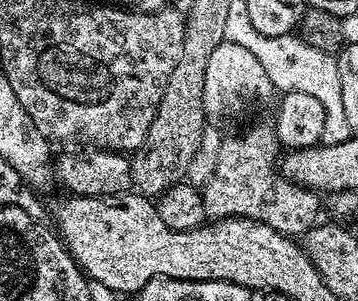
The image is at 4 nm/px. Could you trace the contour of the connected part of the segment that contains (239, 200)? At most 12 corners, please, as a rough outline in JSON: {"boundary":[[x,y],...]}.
{"boundary":[[271,125],[224,138],[208,218],[280,234],[317,225],[321,195],[278,169]]}

